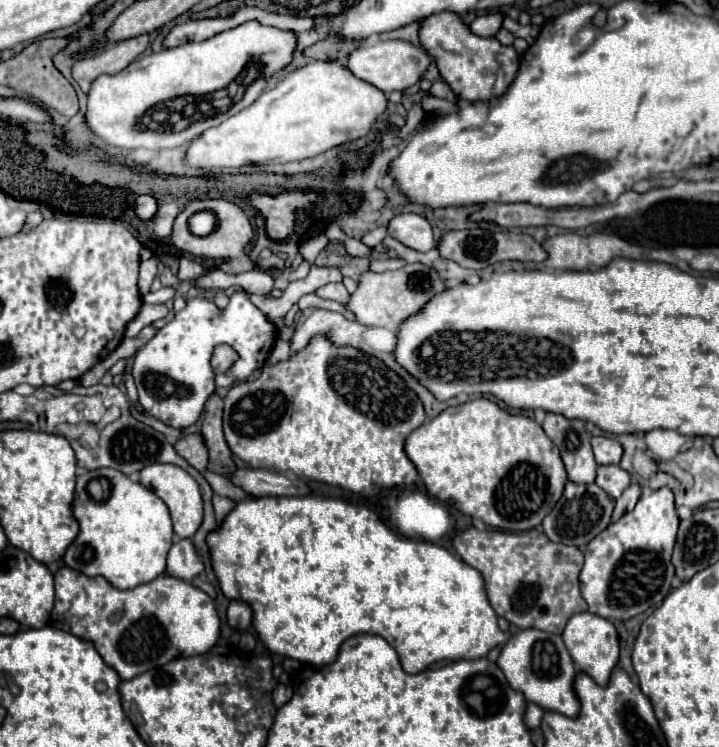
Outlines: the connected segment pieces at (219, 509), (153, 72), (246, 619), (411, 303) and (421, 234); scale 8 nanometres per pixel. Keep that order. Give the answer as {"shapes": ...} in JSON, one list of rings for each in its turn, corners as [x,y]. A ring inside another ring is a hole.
{"shapes":[[[[219,495],[213,497],[213,507],[215,507],[215,515],[217,515],[217,521],[219,521],[219,523],[221,523],[223,517],[229,513],[229,509],[233,509],[233,505],[235,505],[233,499],[219,497]]],[[[247,21],[211,39],[199,43],[185,43],[173,49],[151,53],[139,61],[133,61],[129,67],[125,67],[121,73],[113,77],[97,77],[97,81],[93,81],[89,89],[89,103],[85,115],[87,125],[93,129],[93,133],[103,137],[105,143],[121,149],[145,147],[161,151],[187,145],[201,137],[205,129],[221,125],[231,115],[255,103],[261,91],[265,91],[267,81],[293,61],[297,45],[299,35],[291,29],[279,29],[263,25],[259,21]],[[233,81],[243,81],[241,85],[245,87],[245,95],[227,113],[203,119],[203,123],[189,125],[187,129],[177,133],[149,131],[141,125],[143,115],[157,103],[165,103],[169,99],[183,95],[207,95],[223,87],[229,87],[229,83]]],[[[231,601],[229,609],[227,609],[227,625],[231,629],[237,629],[237,631],[247,631],[249,625],[251,625],[251,609],[249,605],[245,605],[243,601]]],[[[413,263],[405,265],[397,271],[385,271],[385,273],[363,273],[357,291],[351,295],[351,301],[347,305],[349,311],[355,313],[357,321],[369,327],[385,327],[389,331],[399,331],[401,323],[419,313],[435,295],[443,293],[447,289],[445,279],[431,267]]],[[[401,213],[391,219],[389,235],[415,251],[429,251],[435,247],[433,229],[429,221],[417,213]]]]}

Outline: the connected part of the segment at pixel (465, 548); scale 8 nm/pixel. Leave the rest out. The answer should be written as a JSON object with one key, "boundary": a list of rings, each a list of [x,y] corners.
{"boundary":[[[469,527],[453,537],[453,549],[467,565],[481,571],[493,611],[519,629],[533,627],[561,635],[565,621],[569,621],[573,613],[587,609],[577,579],[583,569],[583,553],[577,547],[549,541],[545,533],[537,529],[529,533],[505,533],[495,529],[477,533],[477,529]]]}

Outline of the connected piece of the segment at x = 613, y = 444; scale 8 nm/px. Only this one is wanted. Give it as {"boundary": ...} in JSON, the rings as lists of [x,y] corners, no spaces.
{"boundary":[[[593,437],[591,445],[593,445],[593,453],[595,453],[595,459],[599,465],[611,465],[611,463],[617,465],[623,457],[623,447],[615,439]]]}

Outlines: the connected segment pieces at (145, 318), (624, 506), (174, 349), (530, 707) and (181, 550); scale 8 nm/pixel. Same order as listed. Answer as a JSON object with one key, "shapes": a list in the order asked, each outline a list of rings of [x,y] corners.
{"shapes":[[[[143,305],[141,311],[137,313],[137,317],[127,325],[125,337],[137,337],[137,333],[143,327],[147,327],[147,325],[151,325],[157,319],[163,319],[163,317],[167,317],[167,307],[165,305]]],[[[631,481],[631,485],[625,489],[625,493],[617,499],[617,505],[615,505],[615,511],[613,511],[613,521],[621,519],[625,513],[633,511],[639,497],[641,497],[641,485],[637,481]]],[[[237,291],[231,295],[229,305],[225,307],[225,311],[219,315],[219,309],[215,307],[213,301],[207,299],[189,299],[187,307],[183,309],[183,313],[175,315],[163,329],[159,329],[155,333],[155,337],[143,345],[137,355],[135,355],[135,363],[133,363],[133,381],[137,385],[139,391],[139,401],[141,401],[141,409],[143,415],[147,417],[155,417],[159,421],[165,421],[169,427],[175,429],[185,429],[189,425],[195,423],[195,419],[201,415],[203,405],[207,401],[207,397],[215,391],[215,373],[209,365],[213,347],[217,343],[227,343],[227,345],[235,345],[235,351],[241,359],[249,361],[249,377],[255,369],[259,369],[263,363],[261,359],[269,357],[269,351],[275,343],[275,327],[265,319],[265,315],[247,299],[247,295],[243,291]]],[[[527,703],[525,705],[525,725],[529,729],[539,729],[539,723],[541,723],[541,717],[543,717],[543,709],[539,705],[533,705],[533,703]]],[[[183,539],[169,549],[165,573],[183,581],[191,581],[201,571],[203,571],[203,563],[199,561],[191,539]]]]}

